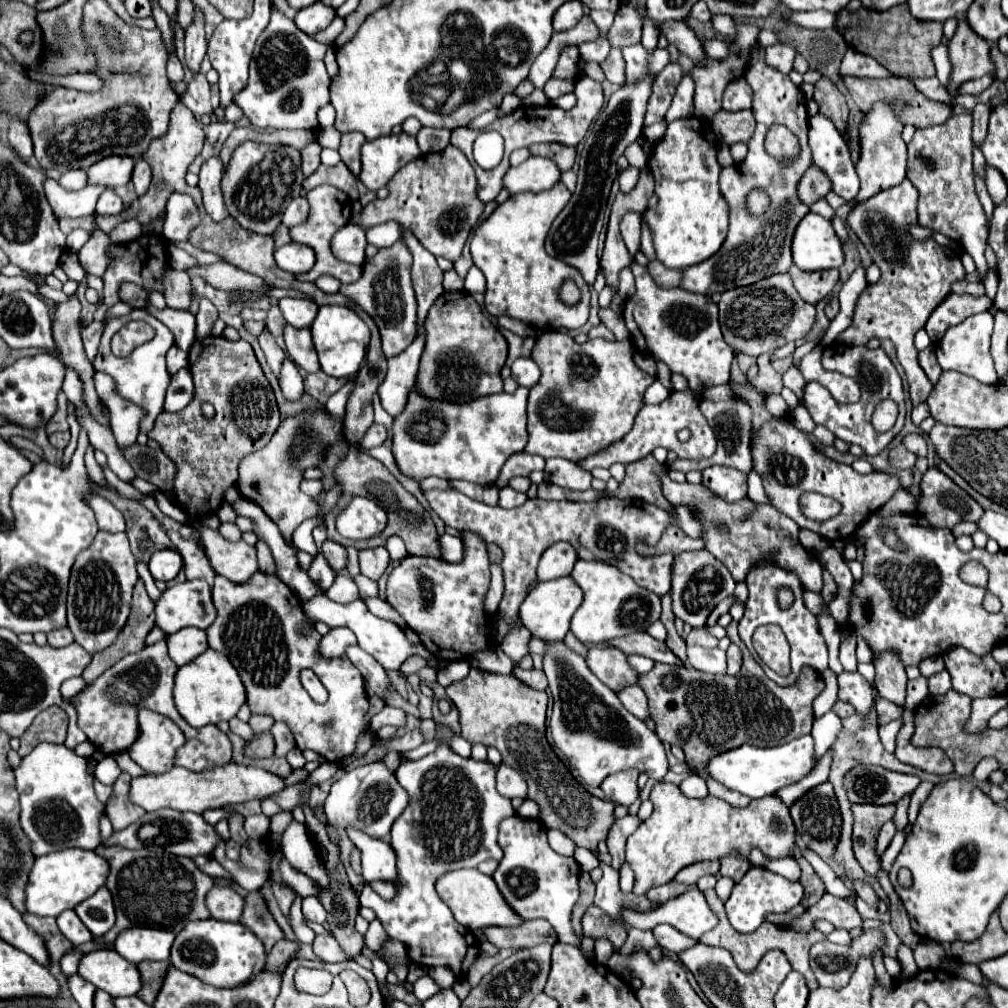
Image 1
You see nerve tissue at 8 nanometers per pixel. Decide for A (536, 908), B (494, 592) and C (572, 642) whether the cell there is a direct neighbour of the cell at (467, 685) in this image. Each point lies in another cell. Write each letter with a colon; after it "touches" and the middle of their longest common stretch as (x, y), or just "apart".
A: touches (543, 823)
B: apart
C: apart

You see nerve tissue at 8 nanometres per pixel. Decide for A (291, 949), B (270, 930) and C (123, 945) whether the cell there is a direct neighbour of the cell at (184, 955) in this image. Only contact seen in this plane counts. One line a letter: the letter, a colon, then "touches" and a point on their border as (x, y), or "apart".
A: touches (265, 961)
B: touches (255, 935)
C: touches (171, 947)

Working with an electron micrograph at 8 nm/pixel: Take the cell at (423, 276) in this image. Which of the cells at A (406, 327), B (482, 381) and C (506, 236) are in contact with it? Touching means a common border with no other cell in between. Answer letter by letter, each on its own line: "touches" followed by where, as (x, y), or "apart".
A: touches (411, 283)
B: touches (430, 308)
C: apart

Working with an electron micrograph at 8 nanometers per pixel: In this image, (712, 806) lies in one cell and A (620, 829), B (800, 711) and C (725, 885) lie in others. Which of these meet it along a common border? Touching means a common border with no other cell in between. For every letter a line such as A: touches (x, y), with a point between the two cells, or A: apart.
A: touches (626, 840)
B: touches (728, 802)
C: apart

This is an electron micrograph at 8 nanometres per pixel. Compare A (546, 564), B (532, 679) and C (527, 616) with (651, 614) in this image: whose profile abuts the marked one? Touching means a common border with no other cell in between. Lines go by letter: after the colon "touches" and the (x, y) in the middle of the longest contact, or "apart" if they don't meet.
A: touches (574, 566)
B: apart
C: touches (582, 600)

